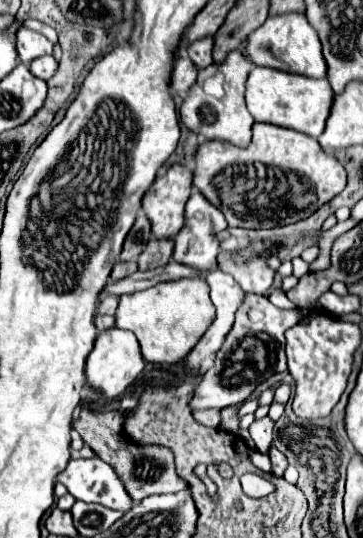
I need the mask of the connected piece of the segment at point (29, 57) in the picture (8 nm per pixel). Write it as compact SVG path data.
M22 27L16 33L16 49L18 49L18 57L24 65L34 61L36 57L52 55L52 43L44 35L40 35L32 29L26 29L26 27Z

